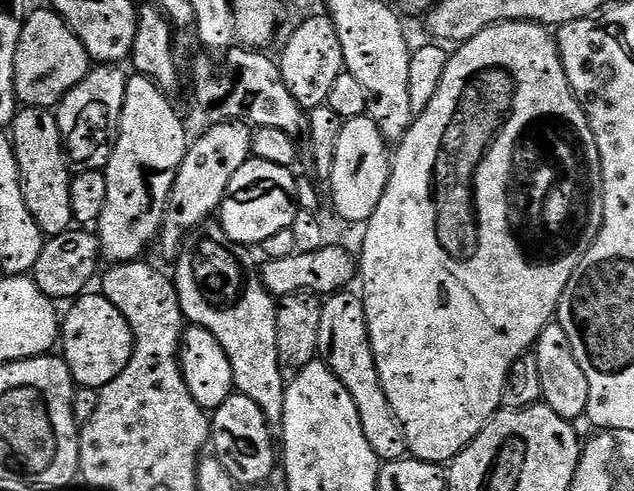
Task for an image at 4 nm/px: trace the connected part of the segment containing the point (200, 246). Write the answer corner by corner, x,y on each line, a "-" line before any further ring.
200,231
189,233
180,248
180,256
174,262
174,268
176,268
174,284
184,312
184,320
199,329
210,331
210,335
218,339
222,351
226,351
230,359
235,392
246,399
254,399
254,403
258,403
262,415
268,420
269,426
283,426
288,387
278,363
277,302
264,285
261,270
251,269
247,259
240,254
243,252
237,251
228,243
219,245
216,241
207,241
202,234
203,232

